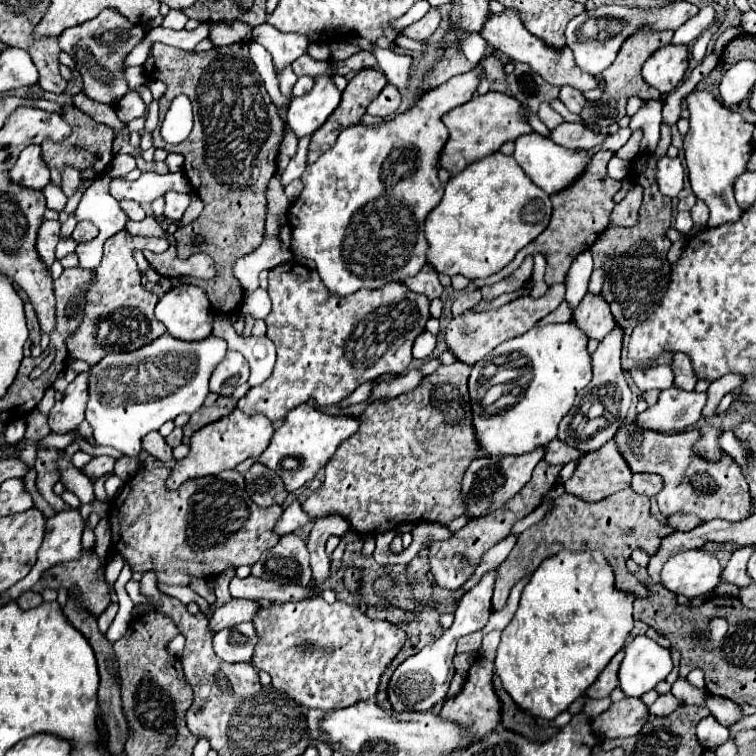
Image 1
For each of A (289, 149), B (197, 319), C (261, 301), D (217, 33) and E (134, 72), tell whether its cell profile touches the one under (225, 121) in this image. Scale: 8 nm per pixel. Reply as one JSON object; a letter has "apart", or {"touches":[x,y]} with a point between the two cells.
{"A":{"touches":[281,140]},"B":{"touches":[202,288]},"C":{"touches":[242,302]},"D":{"touches":[231,44]},"E":{"touches":[146,72]}}

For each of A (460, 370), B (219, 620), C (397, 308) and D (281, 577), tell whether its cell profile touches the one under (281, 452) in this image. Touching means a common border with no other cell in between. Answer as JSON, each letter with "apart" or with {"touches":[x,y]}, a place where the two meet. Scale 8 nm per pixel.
{"A":{"touches":[343,441]},"B":"apart","C":{"touches":[293,408]},"D":"apart"}

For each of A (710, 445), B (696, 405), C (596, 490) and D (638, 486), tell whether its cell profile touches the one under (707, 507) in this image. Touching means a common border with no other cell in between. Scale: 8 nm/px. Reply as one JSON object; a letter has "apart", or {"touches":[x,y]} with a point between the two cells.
{"A":{"touches":[701,456]},"B":{"touches":[650,428]},"C":{"touches":[622,456]},"D":{"touches":[657,475]}}

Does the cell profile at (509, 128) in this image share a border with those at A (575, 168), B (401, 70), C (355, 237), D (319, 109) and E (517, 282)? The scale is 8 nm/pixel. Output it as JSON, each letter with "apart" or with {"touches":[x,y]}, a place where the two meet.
{"A":{"touches":[523,134]},"B":"apart","C":{"touches":[447,129]},"D":"apart","E":"apart"}

